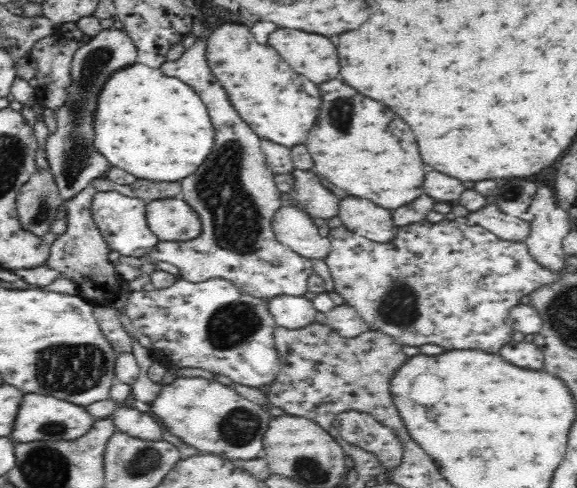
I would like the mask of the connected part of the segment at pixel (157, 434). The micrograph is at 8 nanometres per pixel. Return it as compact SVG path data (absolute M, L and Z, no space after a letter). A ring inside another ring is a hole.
M117 407L109 416L115 430L148 441L163 441L161 424L148 412L135 407Z

